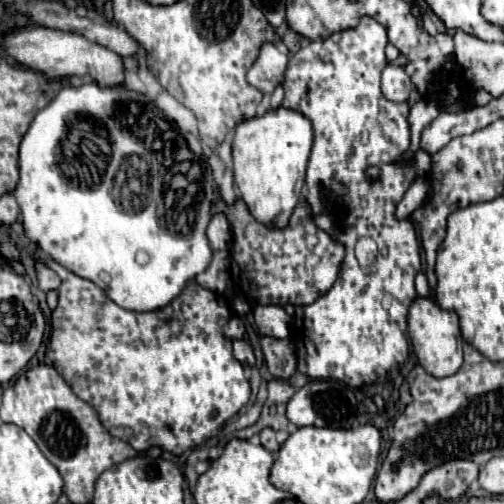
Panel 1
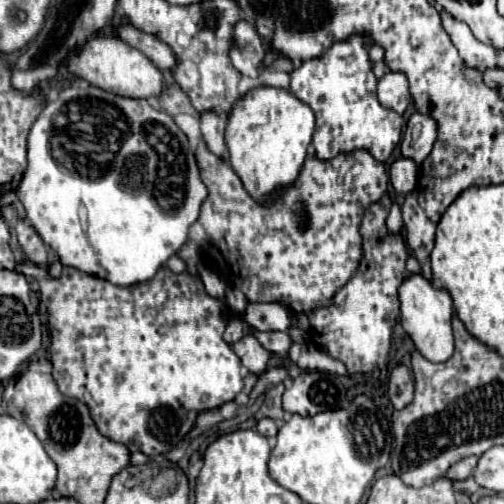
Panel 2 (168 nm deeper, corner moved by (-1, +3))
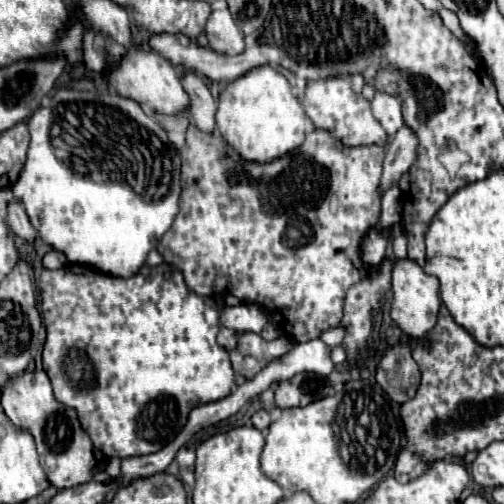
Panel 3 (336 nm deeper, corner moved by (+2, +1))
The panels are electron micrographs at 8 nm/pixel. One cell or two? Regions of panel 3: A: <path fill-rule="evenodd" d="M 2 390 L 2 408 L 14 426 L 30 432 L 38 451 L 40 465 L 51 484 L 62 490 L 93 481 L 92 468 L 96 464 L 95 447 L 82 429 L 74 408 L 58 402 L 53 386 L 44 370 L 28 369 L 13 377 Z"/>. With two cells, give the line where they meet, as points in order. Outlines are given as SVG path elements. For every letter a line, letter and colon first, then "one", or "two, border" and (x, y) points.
A: one

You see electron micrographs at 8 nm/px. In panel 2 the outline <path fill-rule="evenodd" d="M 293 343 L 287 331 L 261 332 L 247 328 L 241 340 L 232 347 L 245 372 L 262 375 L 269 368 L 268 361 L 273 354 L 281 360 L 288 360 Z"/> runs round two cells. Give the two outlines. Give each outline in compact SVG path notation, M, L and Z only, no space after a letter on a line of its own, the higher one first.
M247 328L247 332L257 338L261 346L266 348L270 354L276 354L281 360L288 360L289 351L294 342L287 331L261 332Z
M245 332L241 340L233 343L232 347L239 360L241 360L245 372L262 375L269 368L270 364L268 361L272 354L261 346L257 338L250 333Z

